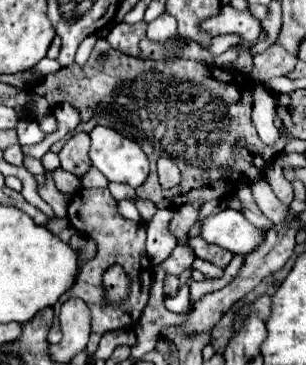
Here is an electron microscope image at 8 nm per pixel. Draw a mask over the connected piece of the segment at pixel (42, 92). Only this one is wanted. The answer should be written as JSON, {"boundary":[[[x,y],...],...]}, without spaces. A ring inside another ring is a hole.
{"boundary":[[[98,39],[86,65],[62,67],[30,89],[34,105],[30,113],[40,121],[60,103],[70,103],[82,115],[82,123],[76,131],[90,133],[96,125],[108,125],[134,141],[146,139],[146,143],[170,147],[170,157],[182,171],[182,183],[166,191],[168,201],[158,201],[158,207],[178,209],[190,203],[202,205],[214,199],[226,199],[238,185],[252,185],[264,179],[270,161],[284,151],[284,135],[280,135],[274,145],[260,141],[250,121],[254,103],[252,89],[254,81],[236,69],[210,67],[196,59],[146,63],[122,55],[114,51],[106,39]],[[238,141],[244,141],[244,147],[234,155],[232,149]],[[220,167],[228,167],[230,171],[222,173]],[[204,189],[212,189],[212,195],[202,195]]]}

